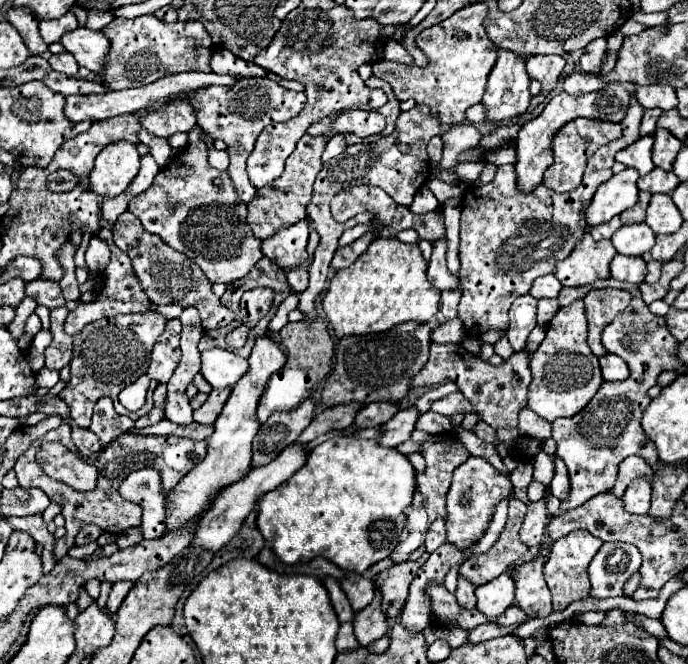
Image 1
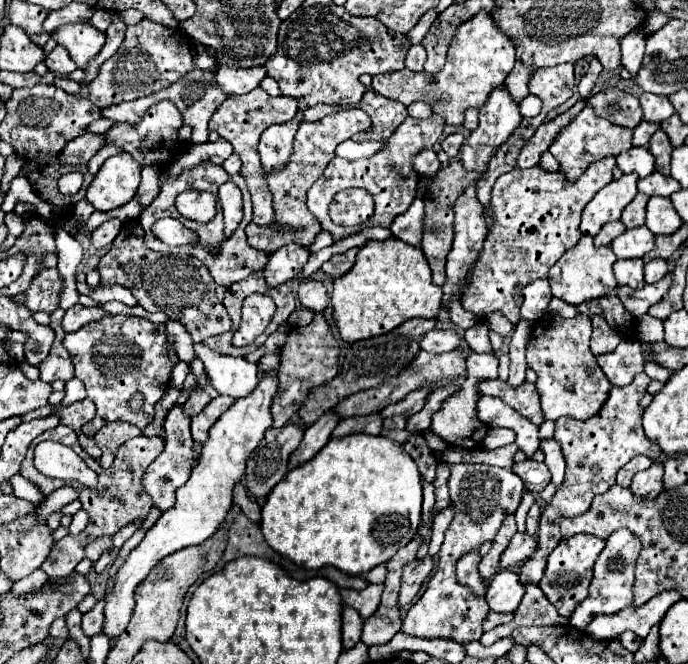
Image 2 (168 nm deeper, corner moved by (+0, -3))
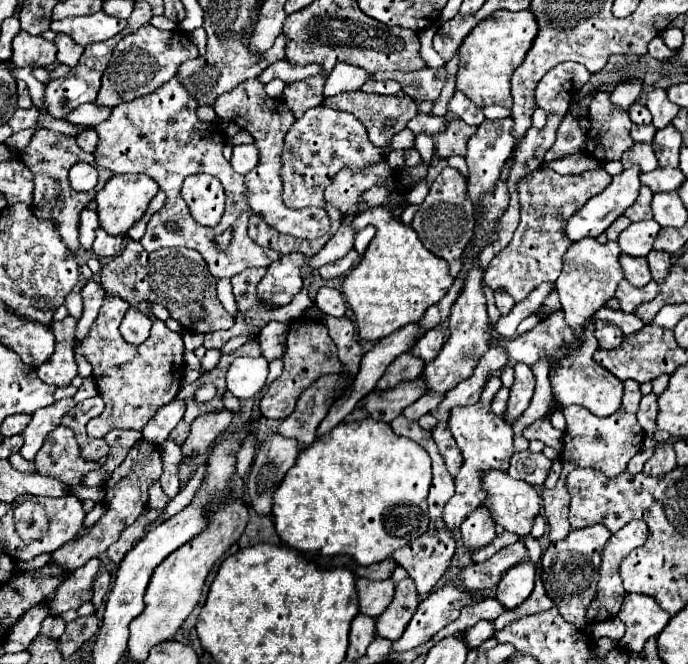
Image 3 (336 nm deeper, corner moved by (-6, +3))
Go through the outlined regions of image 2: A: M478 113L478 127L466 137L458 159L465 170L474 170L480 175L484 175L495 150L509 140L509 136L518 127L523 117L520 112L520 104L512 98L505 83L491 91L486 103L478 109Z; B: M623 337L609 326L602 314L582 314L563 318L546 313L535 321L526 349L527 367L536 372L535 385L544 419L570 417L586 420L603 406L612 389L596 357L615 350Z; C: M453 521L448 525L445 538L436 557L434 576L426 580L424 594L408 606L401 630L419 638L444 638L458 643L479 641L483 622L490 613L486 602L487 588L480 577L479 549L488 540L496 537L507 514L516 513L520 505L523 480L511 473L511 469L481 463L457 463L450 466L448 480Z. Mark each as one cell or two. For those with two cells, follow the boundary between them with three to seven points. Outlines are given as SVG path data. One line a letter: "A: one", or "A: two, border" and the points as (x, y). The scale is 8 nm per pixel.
A: one
B: two, border (591, 315), (590, 324), (592, 331), (589, 340), (589, 350), (595, 357)
C: two, border (478, 550), (472, 549), (455, 564), (455, 578), (476, 596), (482, 597)

